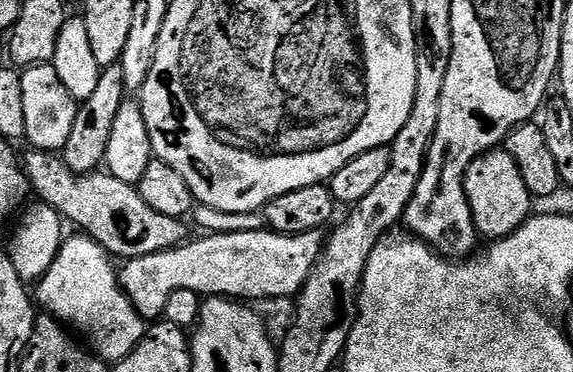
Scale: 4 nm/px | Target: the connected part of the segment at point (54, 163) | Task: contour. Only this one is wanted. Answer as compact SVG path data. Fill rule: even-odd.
M35 148L23 155L22 163L24 171L28 173L28 181L32 184L35 197L41 203L52 206L60 213L64 220L81 226L87 237L93 238L102 249L107 250L109 255L120 260L137 258L138 256L150 256L154 252L172 250L185 241L185 223L178 218L162 216L162 212L154 212L146 200L142 200L139 189L130 183L122 183L107 172L93 172L90 174L75 174L63 160L59 153L50 150L37 150Z

